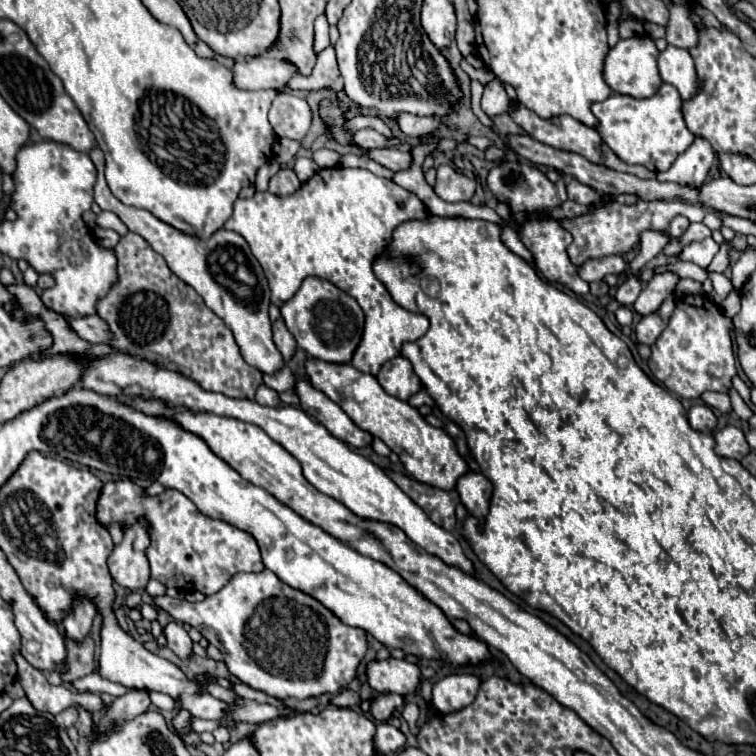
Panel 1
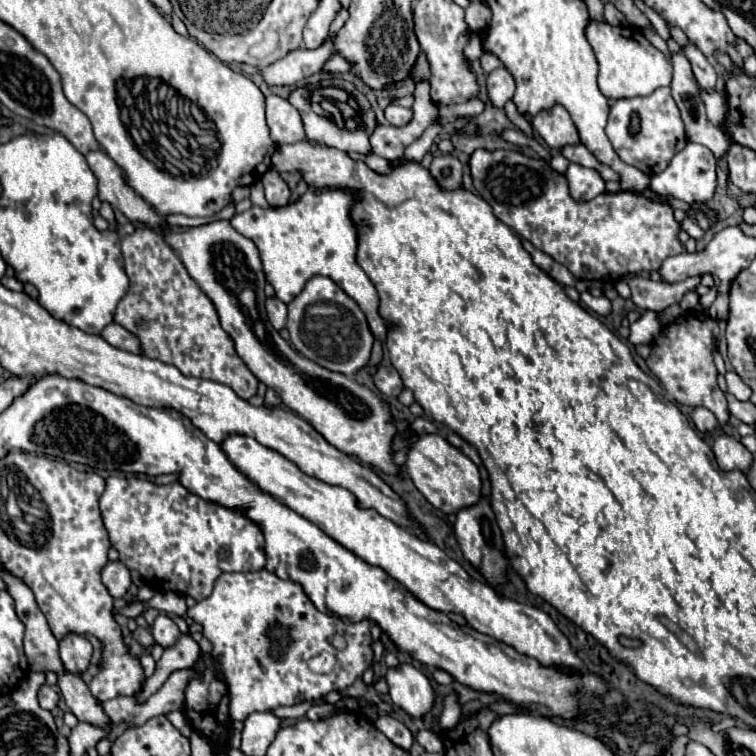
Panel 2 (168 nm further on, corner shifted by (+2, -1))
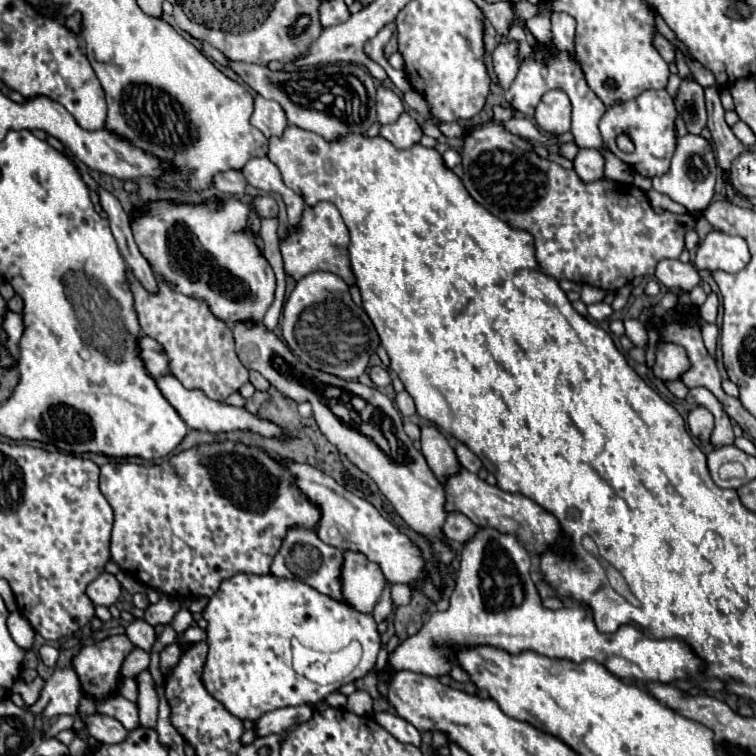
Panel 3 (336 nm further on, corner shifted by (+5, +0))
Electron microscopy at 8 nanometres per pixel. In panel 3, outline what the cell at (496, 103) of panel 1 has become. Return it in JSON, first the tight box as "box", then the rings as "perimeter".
{"box":[492,44,518,90],"perimeter":[[[498,44],[498,48],[492,52],[492,62],[494,62],[494,74],[498,80],[498,86],[502,90],[508,90],[512,86],[516,74],[518,74],[518,46],[516,44]]]}

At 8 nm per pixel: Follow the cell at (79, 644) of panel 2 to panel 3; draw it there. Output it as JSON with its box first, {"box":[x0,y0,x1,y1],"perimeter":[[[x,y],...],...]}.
{"box":[30,666,84,718],"perimeter":[[[70,666],[56,668],[50,680],[46,680],[40,700],[30,708],[30,712],[46,718],[56,718],[62,714],[76,716],[82,694],[84,690],[80,686],[78,674]]]}

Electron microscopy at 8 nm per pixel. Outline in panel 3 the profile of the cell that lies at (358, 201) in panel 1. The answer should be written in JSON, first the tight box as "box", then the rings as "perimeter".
{"box":[280,202,356,286],"perimeter":[[[318,202],[314,206],[306,206],[298,226],[290,226],[284,240],[280,240],[280,254],[284,260],[286,276],[300,280],[310,272],[324,270],[340,276],[348,286],[356,286],[356,278],[352,274],[348,258],[348,242],[348,228],[344,226],[342,216],[332,202]]]}

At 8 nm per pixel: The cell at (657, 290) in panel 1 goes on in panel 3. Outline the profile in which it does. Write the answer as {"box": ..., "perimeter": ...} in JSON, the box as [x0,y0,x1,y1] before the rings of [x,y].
{"box":[694,230,750,272],"perimeter":[[[712,230],[700,244],[694,258],[698,270],[738,272],[750,262],[750,250],[744,238]]]}

